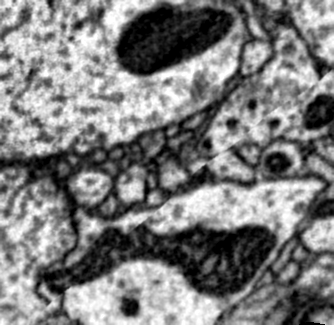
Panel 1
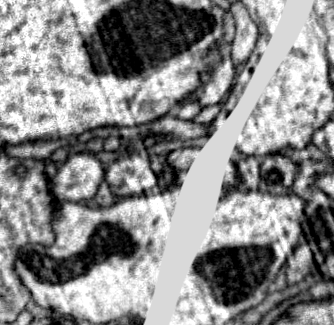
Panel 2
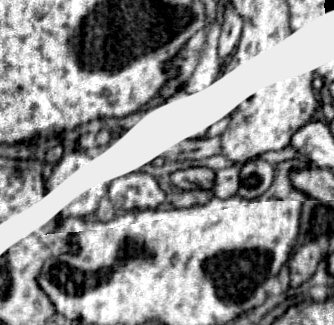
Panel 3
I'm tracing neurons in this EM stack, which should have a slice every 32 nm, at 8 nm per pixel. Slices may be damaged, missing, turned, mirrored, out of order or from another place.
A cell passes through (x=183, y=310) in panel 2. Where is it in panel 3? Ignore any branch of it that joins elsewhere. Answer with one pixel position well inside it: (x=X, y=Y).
(x=192, y=267)

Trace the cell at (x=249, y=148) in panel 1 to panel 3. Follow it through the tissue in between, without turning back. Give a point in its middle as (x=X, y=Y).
(x=226, y=183)

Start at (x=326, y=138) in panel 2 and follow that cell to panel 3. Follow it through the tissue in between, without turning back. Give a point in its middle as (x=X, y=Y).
(x=313, y=142)

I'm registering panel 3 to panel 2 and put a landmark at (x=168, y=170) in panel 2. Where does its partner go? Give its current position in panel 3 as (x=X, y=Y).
(x=176, y=188)

